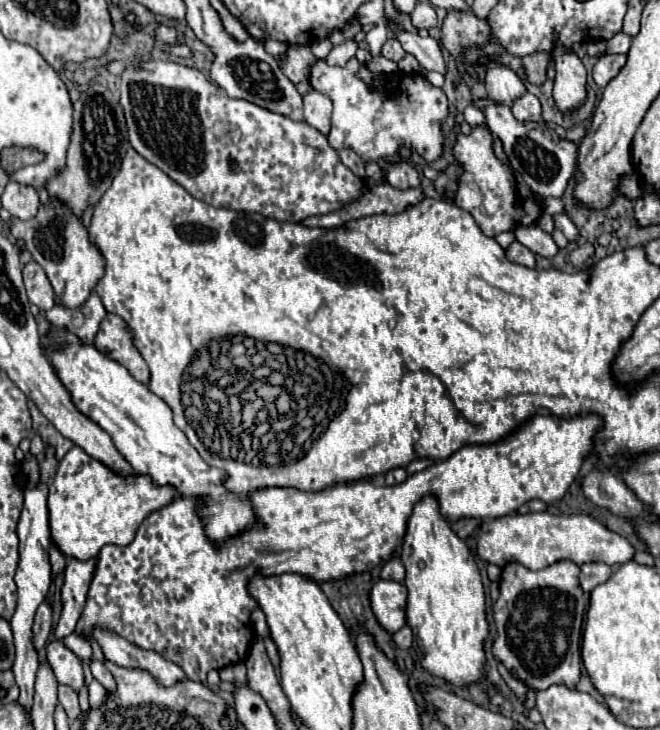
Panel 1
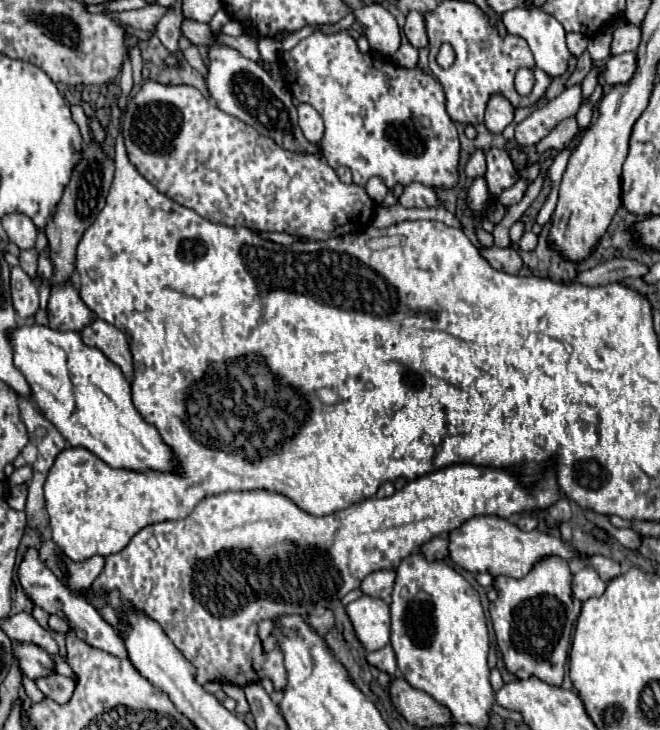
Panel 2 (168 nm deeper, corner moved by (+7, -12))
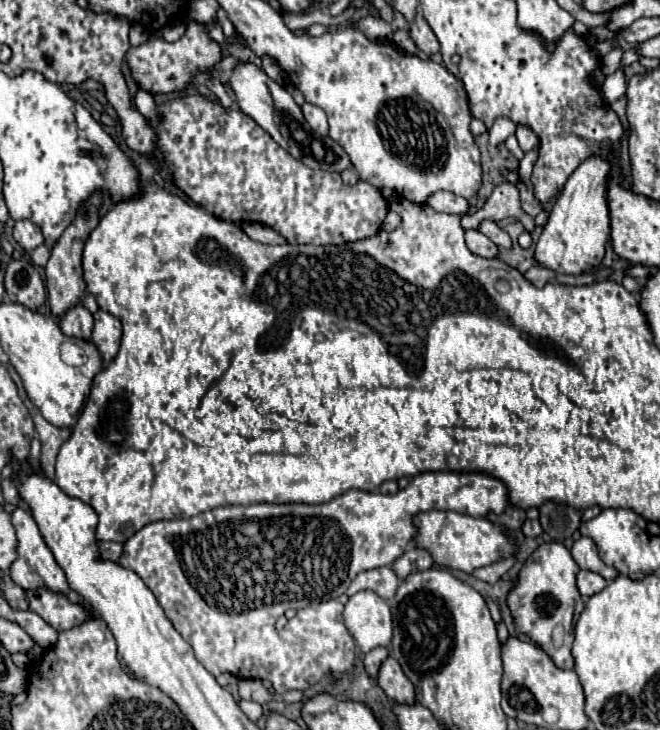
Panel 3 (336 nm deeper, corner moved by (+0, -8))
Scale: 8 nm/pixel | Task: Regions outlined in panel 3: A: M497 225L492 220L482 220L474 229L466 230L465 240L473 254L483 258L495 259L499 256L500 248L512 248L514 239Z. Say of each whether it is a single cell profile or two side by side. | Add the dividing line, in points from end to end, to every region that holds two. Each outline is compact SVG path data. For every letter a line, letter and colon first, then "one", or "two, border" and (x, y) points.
A: two, border (474, 229), (486, 235), (500, 247)

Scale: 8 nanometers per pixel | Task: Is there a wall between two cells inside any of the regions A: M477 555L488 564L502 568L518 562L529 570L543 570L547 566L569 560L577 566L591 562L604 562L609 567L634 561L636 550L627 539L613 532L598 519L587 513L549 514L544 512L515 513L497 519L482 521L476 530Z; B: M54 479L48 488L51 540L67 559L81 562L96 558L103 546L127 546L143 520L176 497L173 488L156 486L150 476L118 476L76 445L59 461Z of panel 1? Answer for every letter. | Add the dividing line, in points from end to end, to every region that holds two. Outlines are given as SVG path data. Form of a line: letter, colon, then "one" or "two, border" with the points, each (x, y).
A: one
B: one

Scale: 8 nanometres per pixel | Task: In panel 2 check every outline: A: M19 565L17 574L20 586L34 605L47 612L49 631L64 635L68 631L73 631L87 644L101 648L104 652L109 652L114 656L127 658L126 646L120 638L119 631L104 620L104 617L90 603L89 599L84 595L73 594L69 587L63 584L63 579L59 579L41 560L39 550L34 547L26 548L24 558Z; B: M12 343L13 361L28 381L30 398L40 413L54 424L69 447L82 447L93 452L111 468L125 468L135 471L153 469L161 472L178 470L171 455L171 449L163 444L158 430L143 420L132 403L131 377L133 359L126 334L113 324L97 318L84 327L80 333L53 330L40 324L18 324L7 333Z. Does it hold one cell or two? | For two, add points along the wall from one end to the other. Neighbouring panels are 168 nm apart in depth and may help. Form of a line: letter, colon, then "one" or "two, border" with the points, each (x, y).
A: two, border (48, 615), (51, 612), (59, 615), (67, 623), (70, 630)
B: two, border (80, 333), (79, 335), (85, 343), (96, 347), (111, 362), (115, 363), (129, 380)

